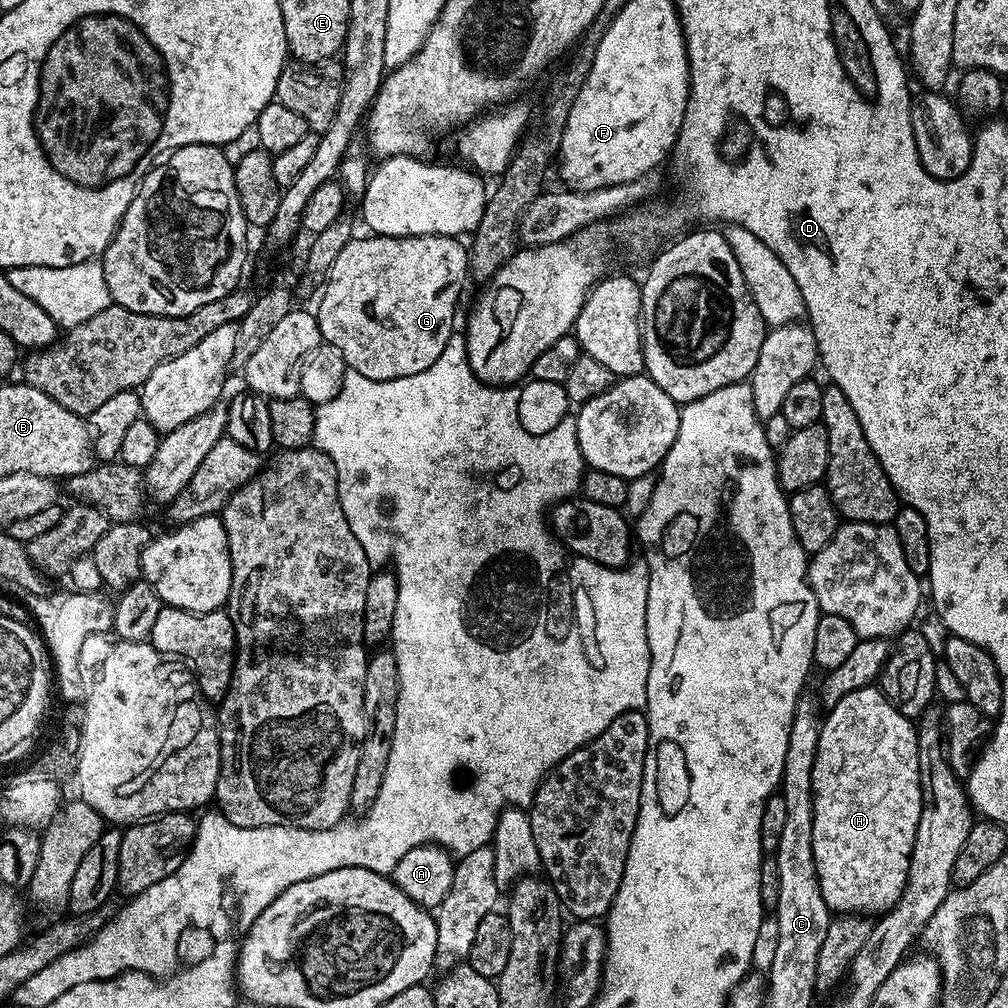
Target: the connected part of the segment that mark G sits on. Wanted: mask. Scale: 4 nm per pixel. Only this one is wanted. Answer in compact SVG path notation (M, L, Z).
M375 234L365 235L365 240L354 238L334 258L334 266L328 271L323 281L324 293L320 296L320 309L315 309L314 315L323 343L338 346L342 350L347 367L358 374L366 374L371 380L393 380L394 378L406 378L410 374L418 374L426 370L426 366L434 366L434 361L442 350L446 350L446 342L454 334L452 323L456 320L456 307L460 304L460 291L464 288L464 279L469 279L468 250L455 236L377 236Z

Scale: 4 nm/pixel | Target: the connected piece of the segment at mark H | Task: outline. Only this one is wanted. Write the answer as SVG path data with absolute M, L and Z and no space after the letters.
M869 686L862 690L854 690L842 698L834 707L827 709L820 726L818 738L818 754L814 758L812 771L812 801L814 802L814 834L812 849L814 850L814 866L818 874L818 886L822 890L822 898L832 914L883 914L889 912L902 898L902 890L906 886L906 878L910 870L910 854L914 850L914 834L918 834L918 818L922 814L922 786L920 785L920 737L918 728L911 720L907 720L891 702L884 697L879 687Z

